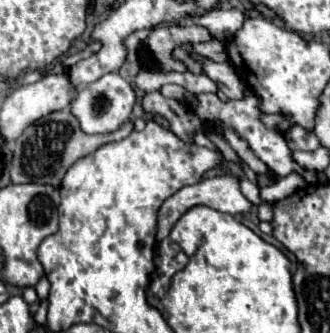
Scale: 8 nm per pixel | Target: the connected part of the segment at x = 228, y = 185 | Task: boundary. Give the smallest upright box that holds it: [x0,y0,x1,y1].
[157,174,253,242]

